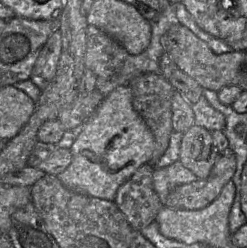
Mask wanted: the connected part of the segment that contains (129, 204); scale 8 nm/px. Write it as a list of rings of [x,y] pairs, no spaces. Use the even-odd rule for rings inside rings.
[[[146,163],[117,190],[114,203],[130,226],[141,230],[156,220],[163,204],[153,187],[153,164]]]

